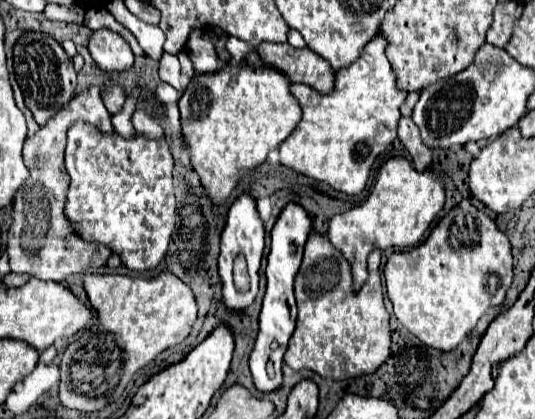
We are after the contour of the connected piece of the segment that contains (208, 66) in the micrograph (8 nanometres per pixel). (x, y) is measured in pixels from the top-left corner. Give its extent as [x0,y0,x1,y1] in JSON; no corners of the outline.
[186,29,220,73]

